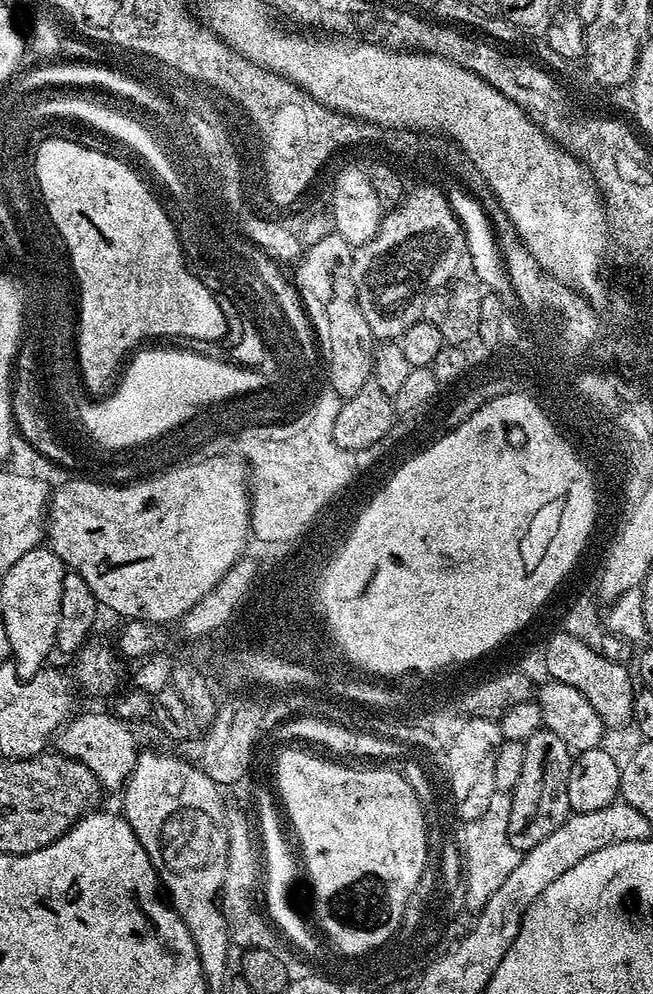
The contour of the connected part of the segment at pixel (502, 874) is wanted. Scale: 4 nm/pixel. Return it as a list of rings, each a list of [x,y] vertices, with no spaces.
[[[496,792],[490,798],[490,806],[478,818],[474,818],[468,826],[468,852],[464,860],[463,888],[468,894],[472,906],[486,906],[490,896],[504,883],[506,878],[518,866],[522,852],[514,848],[507,833],[509,829],[511,798],[507,792]]]

